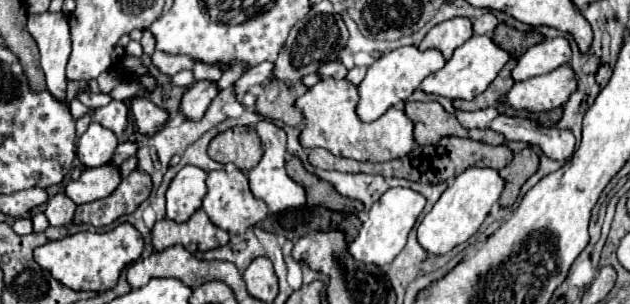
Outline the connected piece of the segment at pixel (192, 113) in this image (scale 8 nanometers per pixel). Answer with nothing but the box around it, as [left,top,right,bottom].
[181,81,219,121]

